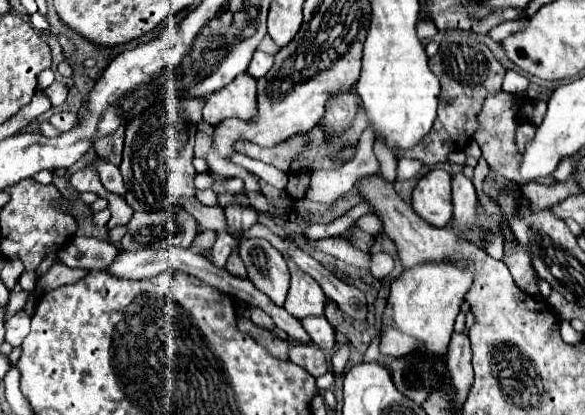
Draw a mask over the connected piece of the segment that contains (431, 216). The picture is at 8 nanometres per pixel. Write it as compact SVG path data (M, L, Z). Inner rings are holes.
M443 169L429 171L413 189L413 211L433 227L445 227L451 219L451 175Z

